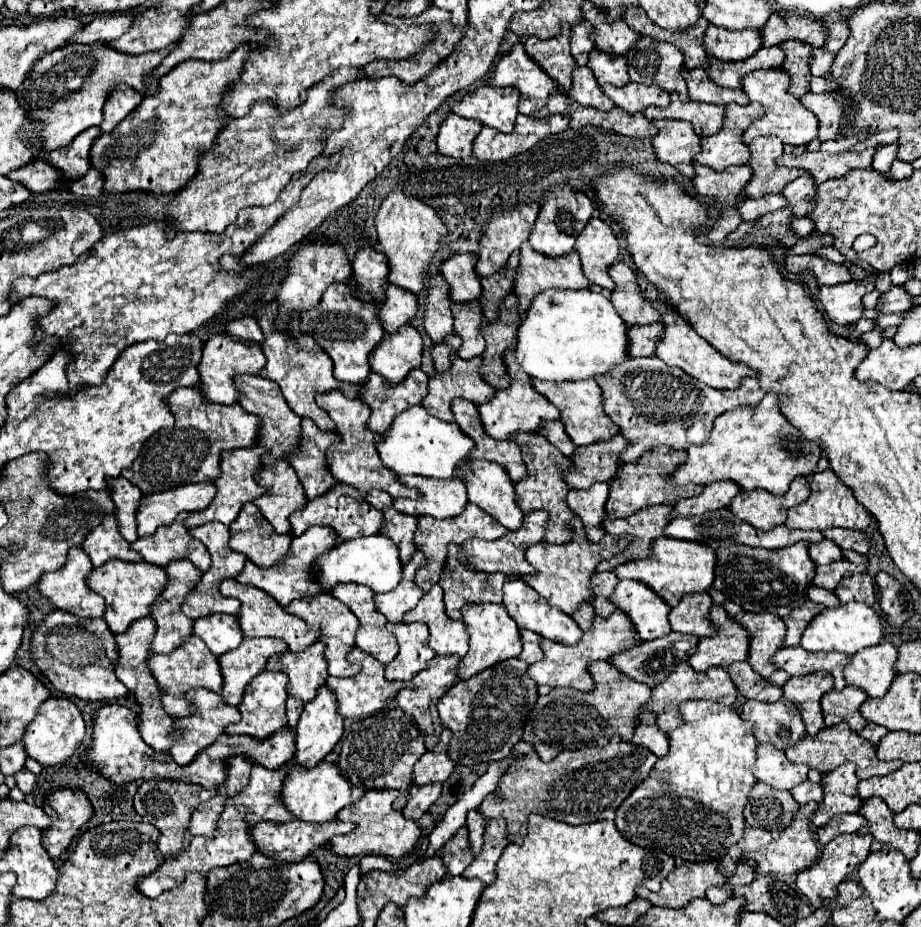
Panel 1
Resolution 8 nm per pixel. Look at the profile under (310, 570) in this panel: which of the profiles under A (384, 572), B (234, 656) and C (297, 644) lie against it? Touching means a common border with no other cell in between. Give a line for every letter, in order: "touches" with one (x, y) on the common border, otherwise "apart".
A: touches (317, 566)
B: apart
C: touches (261, 589)

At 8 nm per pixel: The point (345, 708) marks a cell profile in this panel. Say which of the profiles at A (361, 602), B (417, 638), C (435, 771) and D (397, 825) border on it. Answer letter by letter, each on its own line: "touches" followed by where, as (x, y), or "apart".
A: touches (376, 658)
B: touches (386, 677)
C: apart
D: apart

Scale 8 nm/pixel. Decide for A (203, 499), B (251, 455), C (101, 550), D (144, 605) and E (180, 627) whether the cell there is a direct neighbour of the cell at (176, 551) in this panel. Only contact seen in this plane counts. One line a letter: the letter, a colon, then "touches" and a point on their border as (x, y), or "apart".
A: touches (165, 526)
B: touches (184, 522)
C: touches (138, 552)
D: touches (154, 564)
E: touches (189, 559)

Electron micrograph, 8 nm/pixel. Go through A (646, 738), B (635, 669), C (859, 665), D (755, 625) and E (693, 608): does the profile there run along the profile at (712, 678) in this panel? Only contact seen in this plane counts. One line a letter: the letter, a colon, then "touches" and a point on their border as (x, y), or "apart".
A: touches (657, 722)
B: touches (667, 676)
C: apart
D: apart
E: apart

